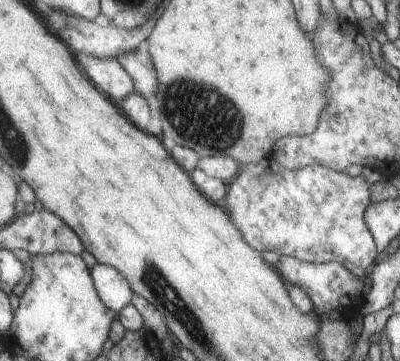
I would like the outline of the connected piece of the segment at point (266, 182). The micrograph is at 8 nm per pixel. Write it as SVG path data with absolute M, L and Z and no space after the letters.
M269 155L269 159L261 159L259 163L255 165L241 165L239 167L239 175L227 183L227 197L225 197L225 211L231 215L233 223L237 225L237 229L241 231L243 239L249 243L249 247L253 247L255 251L273 251L281 257L293 257L293 259L299 259L299 261L305 261L305 263L353 263L357 267L361 267L363 271L369 271L371 265L375 265L379 261L379 251L377 251L377 243L365 223L365 211L367 207L371 205L369 201L369 185L359 177L349 177L345 173L337 173L337 171L331 171L331 169L325 169L325 167L305 167L305 169L299 169L299 171L289 171L285 167L281 167L279 163L273 161L273 157Z

